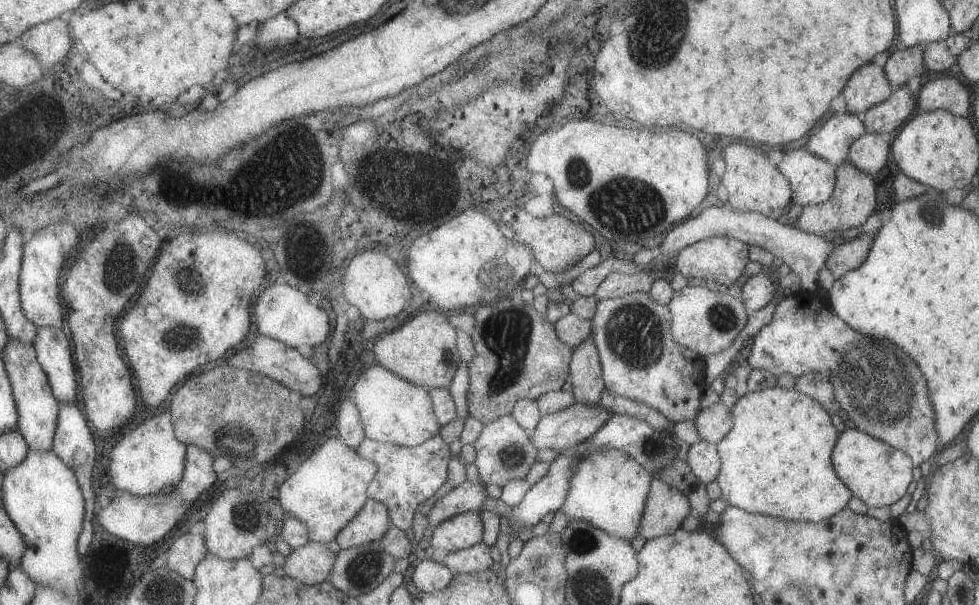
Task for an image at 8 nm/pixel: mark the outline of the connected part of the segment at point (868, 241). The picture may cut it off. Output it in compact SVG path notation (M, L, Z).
M862 234L860 238L841 240L835 251L827 258L825 266L835 279L844 276L848 271L862 266L870 252L874 235Z

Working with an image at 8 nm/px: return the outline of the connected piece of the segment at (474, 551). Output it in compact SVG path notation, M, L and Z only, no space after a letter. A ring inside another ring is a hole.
M486 541L477 544L472 548L449 553L444 559L446 563L457 575L464 573L481 573L494 566L494 556L492 556L492 546Z

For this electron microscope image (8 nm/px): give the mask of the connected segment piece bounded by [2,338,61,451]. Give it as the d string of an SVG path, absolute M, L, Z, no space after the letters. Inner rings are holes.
M13 338L2 357L5 359L15 388L21 414L21 433L26 437L32 449L51 451L55 448L57 440L61 402L55 395L53 382L45 366L40 362L37 347Z

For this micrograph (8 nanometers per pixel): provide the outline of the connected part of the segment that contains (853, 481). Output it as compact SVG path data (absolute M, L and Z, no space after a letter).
M846 429L839 434L831 459L842 482L868 507L894 504L906 494L913 481L913 460L905 452L860 429Z

